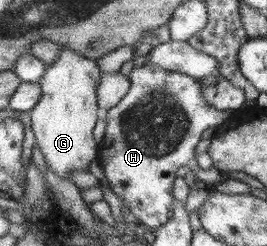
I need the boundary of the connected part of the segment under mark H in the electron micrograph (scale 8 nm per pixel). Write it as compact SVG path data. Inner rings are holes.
M143 62L143 64L137 63L137 65L131 69L131 72L127 77L129 79L128 91L126 91L126 93L122 96L122 99L120 99L113 108L107 109L106 129L104 131L104 136L99 142L101 151L99 152L98 164L100 164L104 172L104 176L106 178L106 182L108 182L110 190L116 194L120 203L127 208L127 211L137 218L138 223L144 225L144 229L147 230L159 227L167 222L168 207L170 207L170 203L172 203L172 197L170 197L170 185L172 185L172 181L174 181L174 177L176 177L176 169L186 166L186 163L196 163L196 161L194 161L194 145L198 143L198 139L200 139L202 131L204 131L204 129L208 129L210 125L214 125L215 127L219 126L220 123L224 122L224 119L229 117L231 111L216 111L216 109L206 104L206 101L202 98L202 89L200 89L200 84L198 84L193 77L184 75L180 72L165 70L160 68L160 66L152 66L152 64L146 64Z

